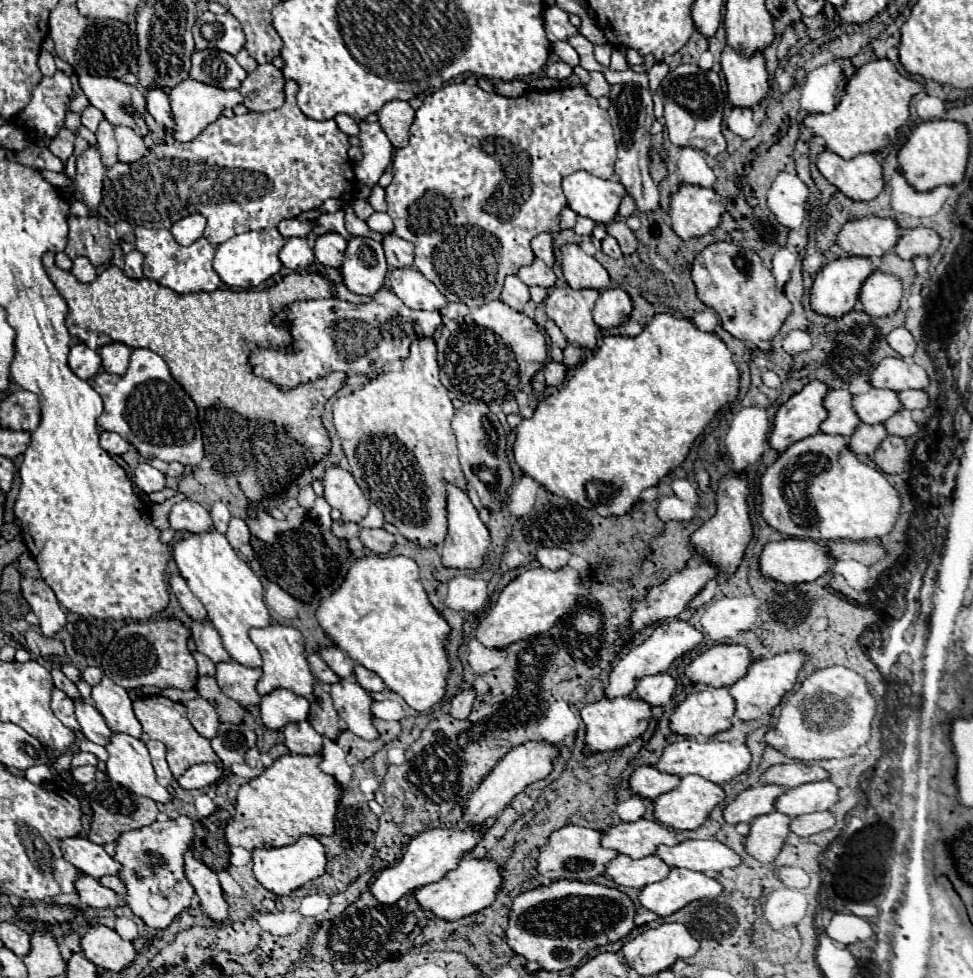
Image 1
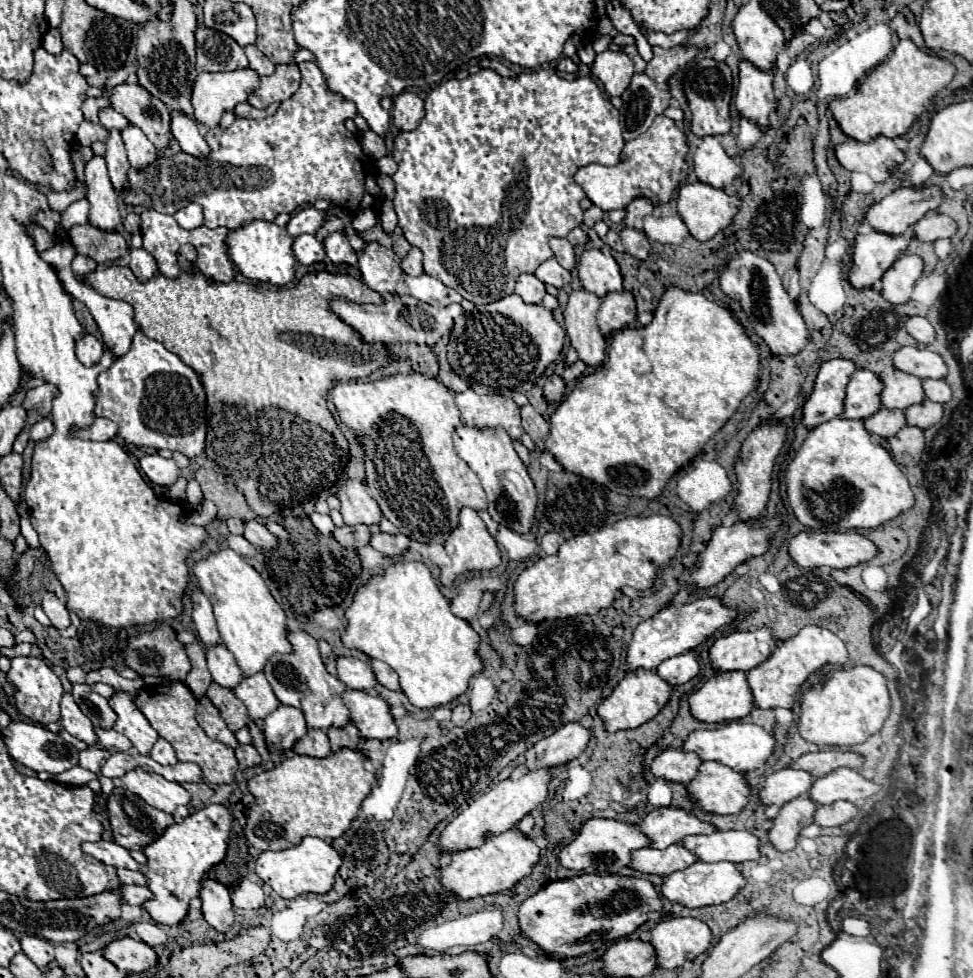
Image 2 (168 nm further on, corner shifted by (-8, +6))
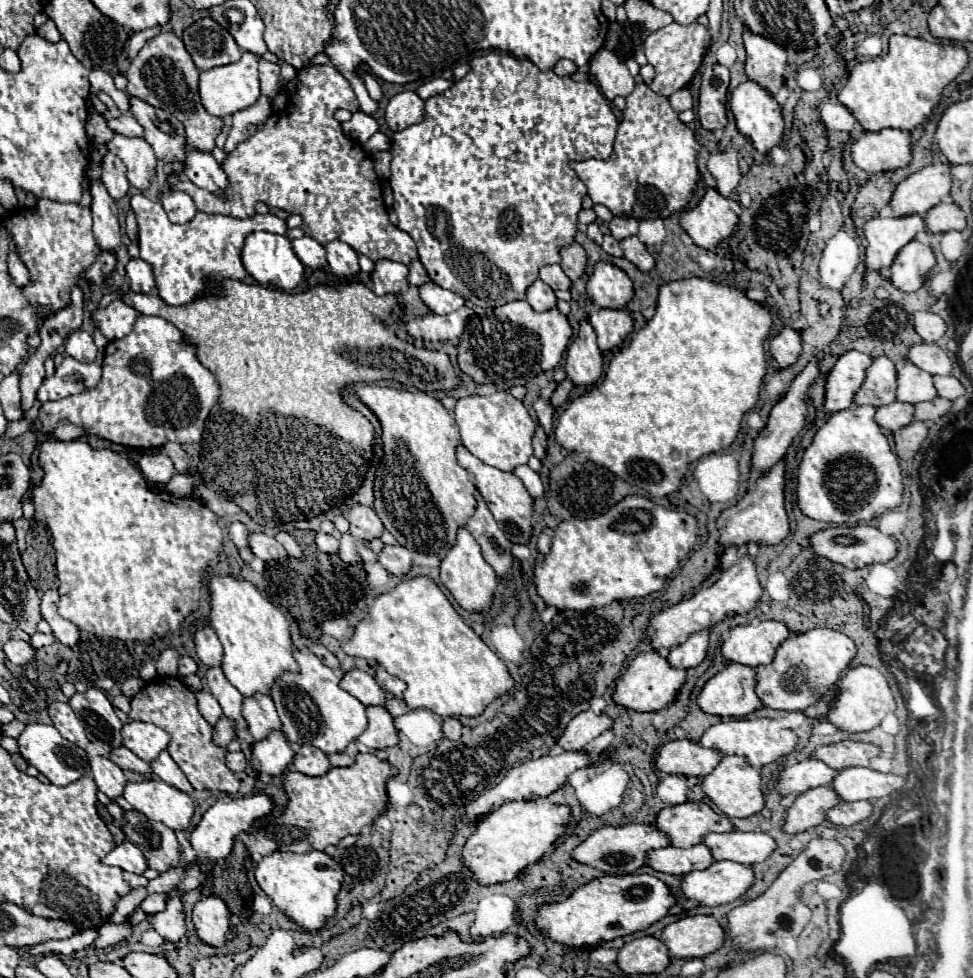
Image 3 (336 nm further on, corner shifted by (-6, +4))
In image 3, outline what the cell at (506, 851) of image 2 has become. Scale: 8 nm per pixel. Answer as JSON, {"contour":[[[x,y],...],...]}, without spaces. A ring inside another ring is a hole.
{"contour":[[[537,798],[537,800],[527,800],[527,802],[507,802],[499,810],[487,814],[481,822],[477,822],[473,834],[467,838],[463,846],[463,854],[461,854],[463,866],[467,866],[475,874],[475,880],[481,886],[491,886],[491,884],[513,880],[527,866],[533,866],[535,862],[541,860],[541,856],[549,850],[549,846],[563,834],[563,826],[567,822],[569,822],[569,808],[551,804],[549,798]]]}

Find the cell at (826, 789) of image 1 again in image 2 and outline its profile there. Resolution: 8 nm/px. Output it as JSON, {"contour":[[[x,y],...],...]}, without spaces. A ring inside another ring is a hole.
{"contour":[[[837,768],[835,772],[817,778],[813,782],[813,788],[809,790],[809,798],[815,800],[817,804],[833,804],[837,800],[857,802],[857,800],[871,798],[881,788],[883,788],[881,784],[863,778],[853,768]]]}

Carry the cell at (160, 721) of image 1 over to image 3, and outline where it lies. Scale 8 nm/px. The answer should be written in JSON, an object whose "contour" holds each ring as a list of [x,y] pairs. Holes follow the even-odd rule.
{"contour":[[[157,676],[143,686],[139,694],[133,696],[133,706],[129,718],[153,722],[155,726],[163,728],[169,736],[169,754],[185,772],[187,780],[195,790],[219,790],[227,794],[235,794],[239,790],[239,780],[235,774],[225,766],[225,748],[215,746],[211,742],[213,726],[199,714],[195,694],[179,680],[169,676]]]}

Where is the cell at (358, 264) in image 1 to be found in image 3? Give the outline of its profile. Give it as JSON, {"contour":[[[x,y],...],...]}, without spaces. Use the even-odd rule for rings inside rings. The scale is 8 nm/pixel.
{"contour":[[[379,260],[375,262],[375,268],[371,272],[373,292],[377,296],[383,294],[399,294],[405,290],[407,284],[407,266],[393,260]]]}

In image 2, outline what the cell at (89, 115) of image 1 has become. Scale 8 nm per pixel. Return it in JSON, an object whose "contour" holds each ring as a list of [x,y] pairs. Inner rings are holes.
{"contour":[[[103,108],[103,110],[99,112],[99,120],[101,120],[101,124],[103,124],[105,128],[109,128],[109,130],[123,130],[123,128],[131,126],[129,120],[127,120],[123,114],[119,114],[117,110],[113,110],[113,108]]]}

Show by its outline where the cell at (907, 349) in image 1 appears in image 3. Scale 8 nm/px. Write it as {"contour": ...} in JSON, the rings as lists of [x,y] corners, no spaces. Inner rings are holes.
{"contour":[[[915,312],[913,314],[913,326],[915,326],[915,332],[927,344],[937,342],[945,334],[943,318],[937,314],[931,314],[931,312]]]}

